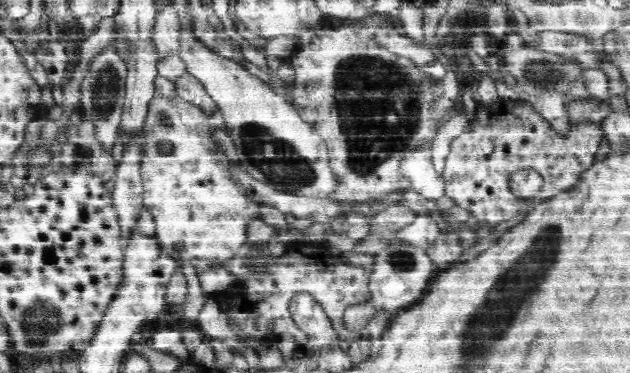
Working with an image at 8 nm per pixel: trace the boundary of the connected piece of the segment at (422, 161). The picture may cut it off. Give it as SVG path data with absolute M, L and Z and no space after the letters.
M430 151L410 153L400 170L410 179L411 189L426 197L444 197L446 183L433 164Z

